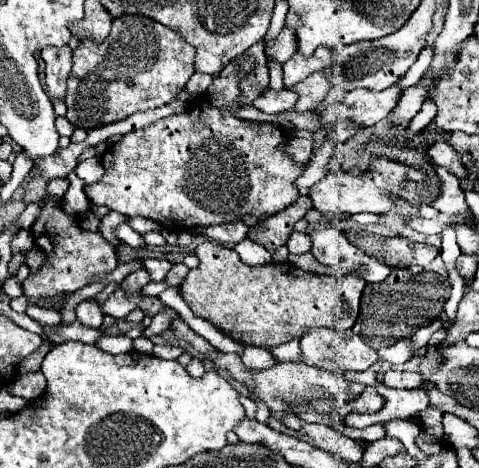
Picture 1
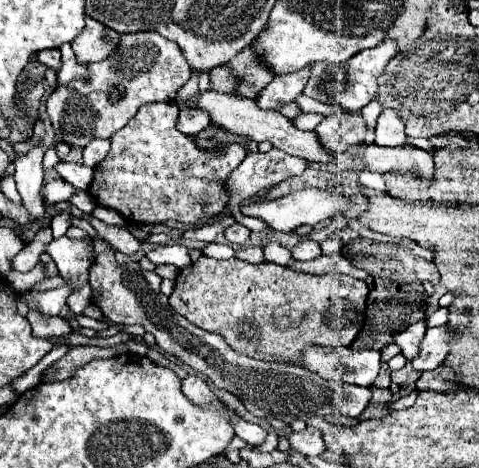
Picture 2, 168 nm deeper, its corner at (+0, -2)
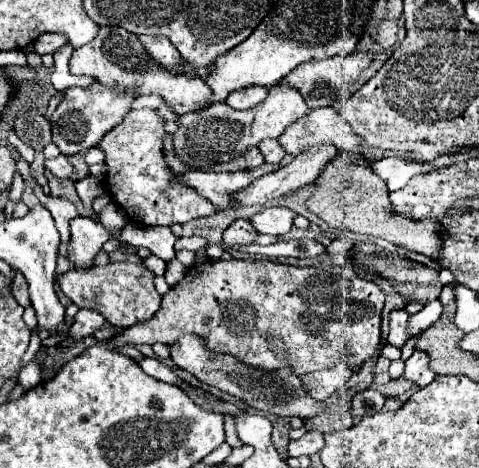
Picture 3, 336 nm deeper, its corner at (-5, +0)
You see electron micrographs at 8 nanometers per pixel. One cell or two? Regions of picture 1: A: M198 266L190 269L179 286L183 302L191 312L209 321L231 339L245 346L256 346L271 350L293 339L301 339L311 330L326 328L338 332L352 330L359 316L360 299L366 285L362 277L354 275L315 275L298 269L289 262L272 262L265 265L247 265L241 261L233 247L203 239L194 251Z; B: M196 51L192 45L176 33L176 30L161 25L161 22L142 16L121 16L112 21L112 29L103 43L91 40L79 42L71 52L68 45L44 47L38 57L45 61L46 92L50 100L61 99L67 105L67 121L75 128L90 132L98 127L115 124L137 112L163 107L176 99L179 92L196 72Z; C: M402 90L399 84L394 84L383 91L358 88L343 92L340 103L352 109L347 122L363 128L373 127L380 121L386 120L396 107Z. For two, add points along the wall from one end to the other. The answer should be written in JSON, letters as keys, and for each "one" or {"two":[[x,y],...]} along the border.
{"A":"one","B":{"two":[[72,52],[71,67],[65,82],[64,98]]},"C":"one"}

